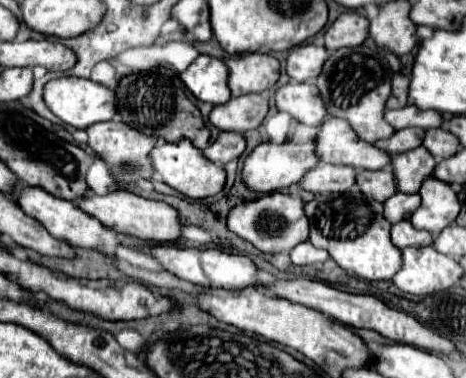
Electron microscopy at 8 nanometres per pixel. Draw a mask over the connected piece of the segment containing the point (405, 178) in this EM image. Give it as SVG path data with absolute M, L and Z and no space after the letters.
M417 147L405 155L395 155L391 157L391 163L401 193L419 193L423 181L433 175L433 167L437 165L435 157L425 147Z

